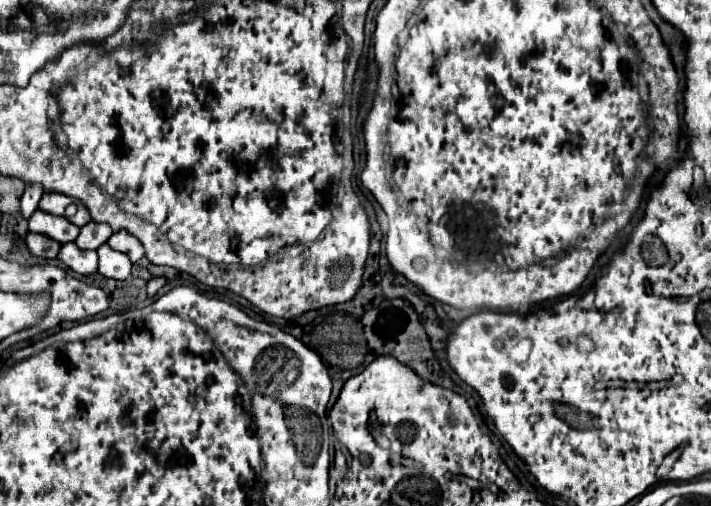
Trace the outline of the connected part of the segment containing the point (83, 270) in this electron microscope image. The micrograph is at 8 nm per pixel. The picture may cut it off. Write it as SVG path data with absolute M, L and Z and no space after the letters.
M74 242L70 244L62 244L62 250L58 254L58 258L72 268L78 274L94 274L98 270L98 254L96 250L82 250L78 248Z

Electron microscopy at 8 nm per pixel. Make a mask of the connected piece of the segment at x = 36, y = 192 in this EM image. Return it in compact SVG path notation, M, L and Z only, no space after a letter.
M26 184L26 190L22 194L22 202L20 202L20 212L24 214L24 218L28 218L36 208L38 208L38 200L42 196L42 188L40 184Z

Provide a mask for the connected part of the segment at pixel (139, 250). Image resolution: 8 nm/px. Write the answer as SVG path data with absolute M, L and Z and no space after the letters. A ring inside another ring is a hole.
M114 232L108 238L108 246L114 248L114 250L118 250L118 252L128 254L132 262L138 262L144 256L144 246L130 232Z

